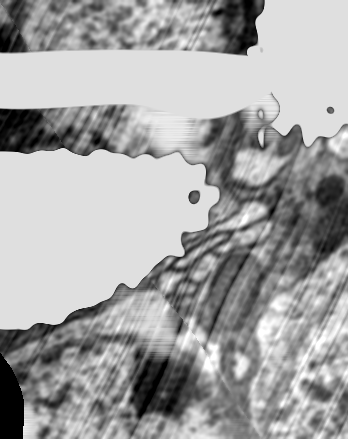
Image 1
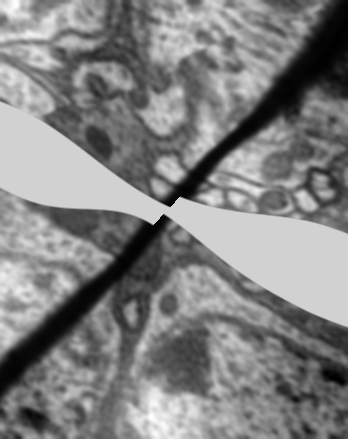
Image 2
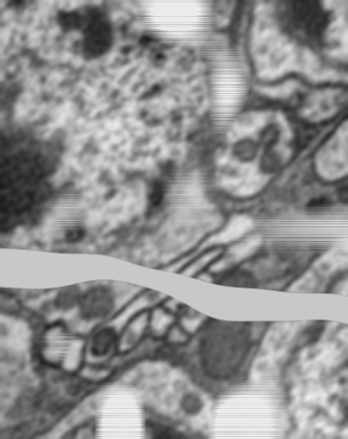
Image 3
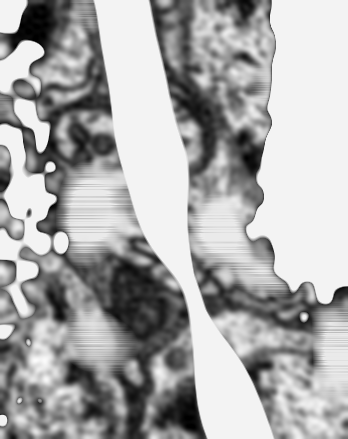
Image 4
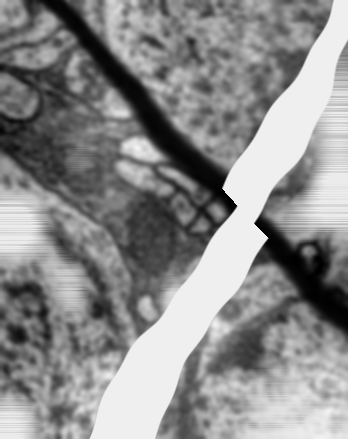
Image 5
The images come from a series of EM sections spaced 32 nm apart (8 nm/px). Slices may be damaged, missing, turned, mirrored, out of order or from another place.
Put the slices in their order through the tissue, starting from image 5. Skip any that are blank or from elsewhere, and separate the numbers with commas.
5, 4, 3, 2, 1

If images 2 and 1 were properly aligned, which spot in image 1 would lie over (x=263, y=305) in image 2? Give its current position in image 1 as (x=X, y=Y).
(x=76, y=319)

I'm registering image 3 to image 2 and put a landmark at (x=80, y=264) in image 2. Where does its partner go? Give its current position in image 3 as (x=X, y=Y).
(x=325, y=280)

